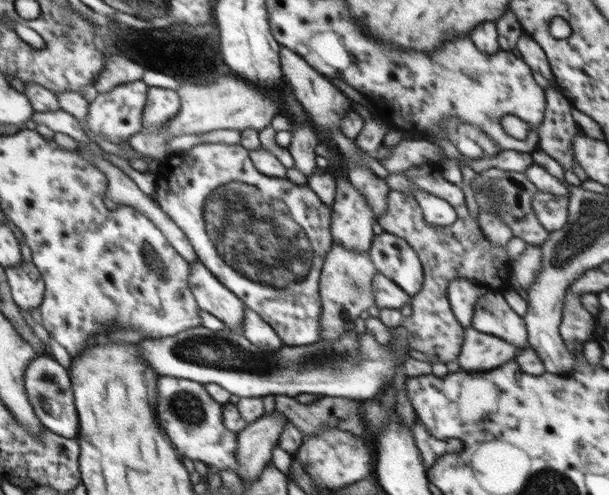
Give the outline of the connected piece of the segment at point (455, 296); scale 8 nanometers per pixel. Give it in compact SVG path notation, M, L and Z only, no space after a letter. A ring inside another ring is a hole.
M453 279L447 287L447 298L451 310L464 328L472 326L475 303L478 298L490 291L486 285L470 279Z

